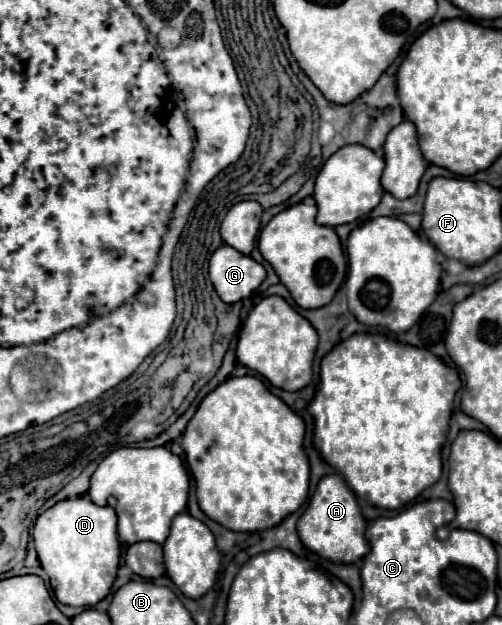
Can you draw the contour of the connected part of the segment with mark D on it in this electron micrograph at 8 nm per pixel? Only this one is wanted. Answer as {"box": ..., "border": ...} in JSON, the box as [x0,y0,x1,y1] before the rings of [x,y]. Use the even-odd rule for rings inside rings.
{"box":[33,496,121,606],"border":[[[87,496],[61,500],[37,518],[33,538],[39,562],[49,574],[53,594],[61,604],[95,606],[109,594],[121,554],[115,508],[95,506]]]}

